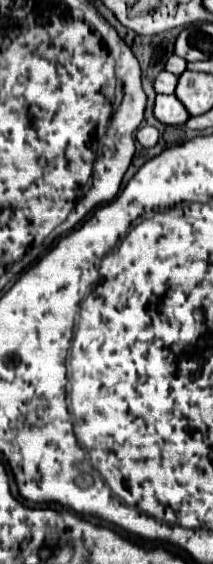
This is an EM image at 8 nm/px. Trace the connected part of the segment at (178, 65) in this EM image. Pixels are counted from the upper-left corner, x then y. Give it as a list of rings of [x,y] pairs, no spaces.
[[[171,55],[169,61],[165,63],[165,69],[171,71],[173,75],[181,75],[185,71],[185,67],[187,67],[187,63],[181,57],[177,57],[177,55]]]

